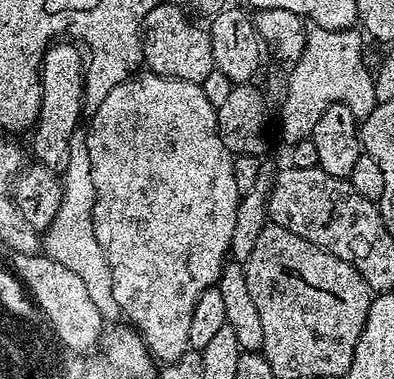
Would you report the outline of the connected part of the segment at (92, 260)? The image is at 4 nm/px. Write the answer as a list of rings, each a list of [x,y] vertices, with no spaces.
[[[78,129],[70,137],[70,162],[62,172],[64,192],[62,205],[58,205],[58,213],[48,230],[42,235],[42,251],[58,265],[66,265],[72,270],[88,290],[94,305],[98,305],[98,313],[105,320],[116,321],[121,318],[118,301],[114,301],[114,281],[110,261],[106,261],[106,253],[102,245],[98,245],[98,236],[94,234],[94,176],[90,173],[90,149],[86,149],[87,130]]]

